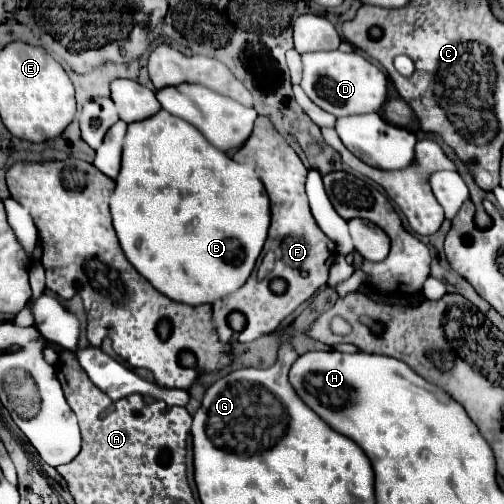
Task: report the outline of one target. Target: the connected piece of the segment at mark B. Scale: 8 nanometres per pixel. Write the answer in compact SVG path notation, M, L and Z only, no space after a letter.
M160 109L156 115L142 119L142 121L134 121L128 125L126 137L124 137L124 149L122 149L122 169L120 175L116 177L116 189L110 197L110 213L112 213L112 221L114 221L114 229L116 235L120 239L120 247L124 249L126 259L166 297L170 297L172 301L178 303L186 303L186 305L202 305L202 303L214 303L216 299L222 299L230 293L234 293L238 287L242 287L248 279L248 275L254 269L254 263L262 251L262 245L266 241L266 233L268 233L268 225L270 225L270 205L268 205L268 195L266 189L262 187L262 181L254 175L254 171L246 165L240 165L236 161L232 161L230 157L226 157L220 149L212 147L206 137L202 133L196 131L194 125L186 123L184 119L178 119L174 115L170 115L168 111Z

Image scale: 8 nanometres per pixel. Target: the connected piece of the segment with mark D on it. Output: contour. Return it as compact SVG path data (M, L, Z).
M328 51L328 53L302 53L302 81L300 87L304 93L324 111L342 117L342 115L356 115L378 111L386 101L386 75L370 63L362 53L342 53L342 51Z

